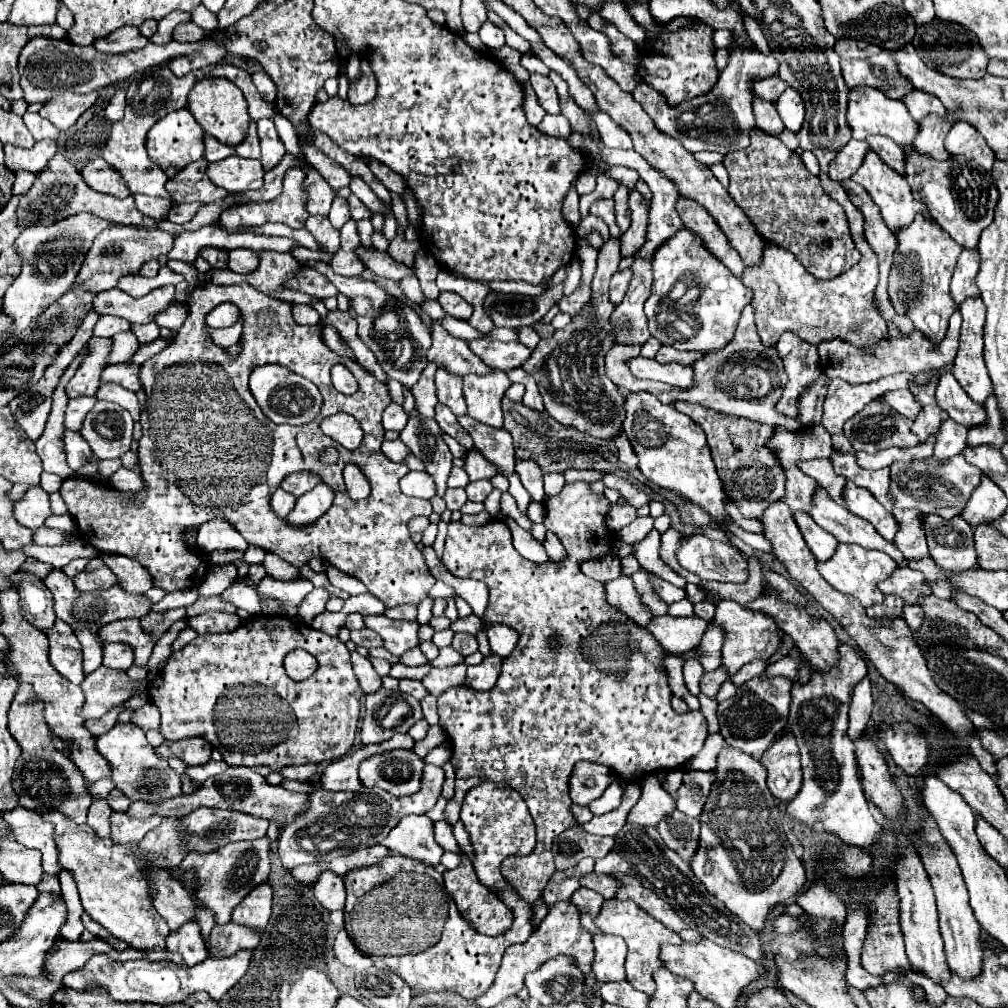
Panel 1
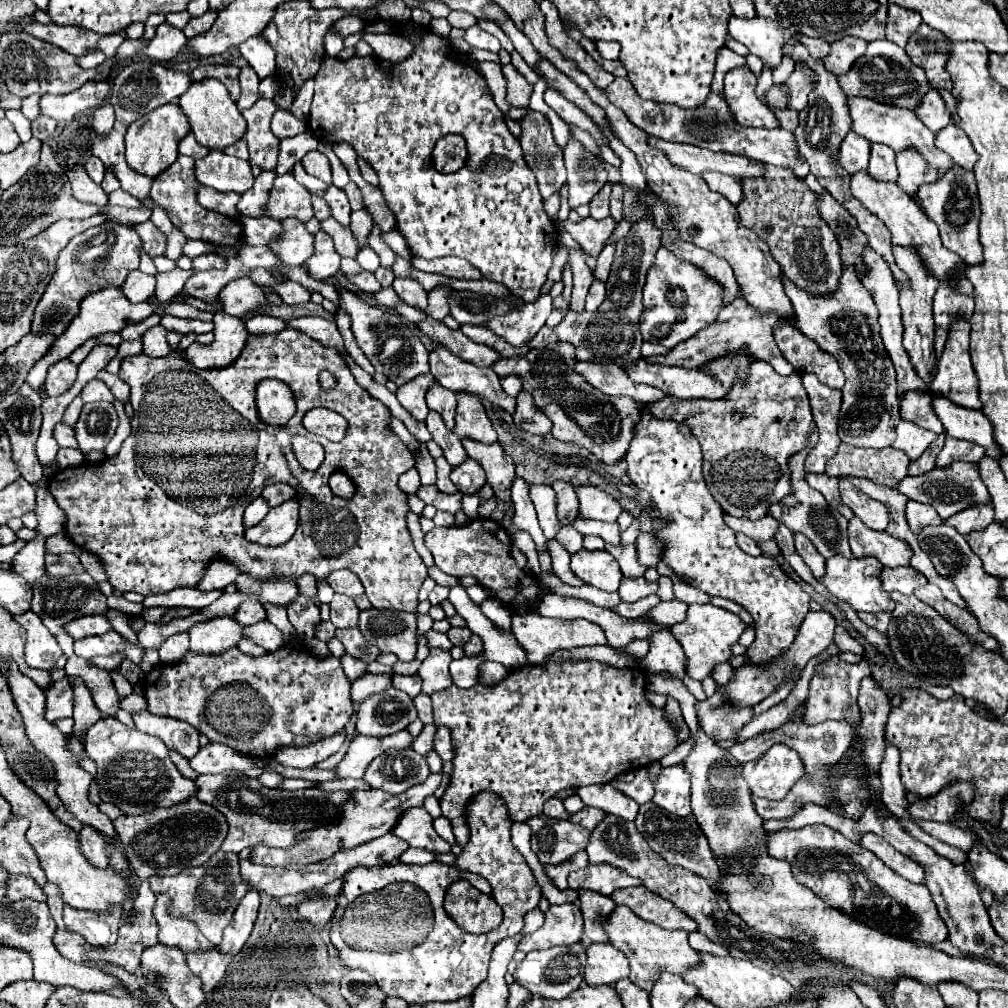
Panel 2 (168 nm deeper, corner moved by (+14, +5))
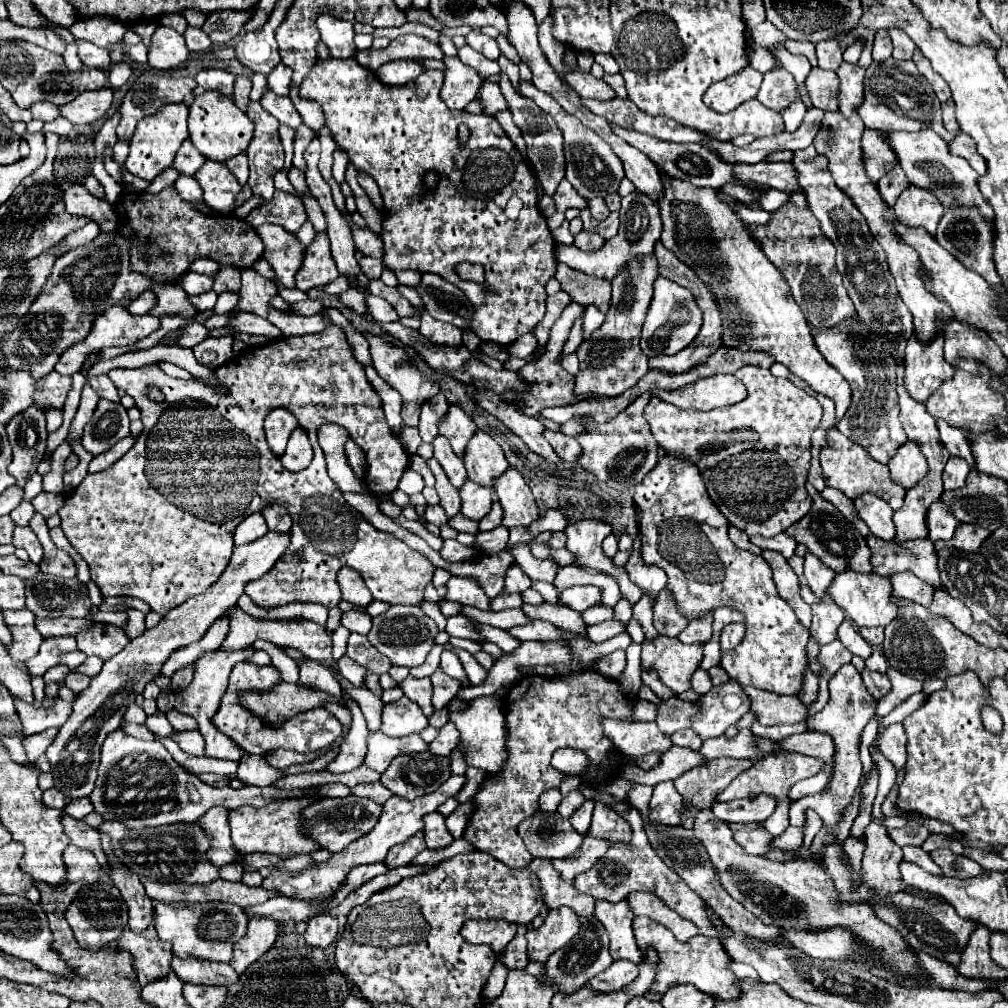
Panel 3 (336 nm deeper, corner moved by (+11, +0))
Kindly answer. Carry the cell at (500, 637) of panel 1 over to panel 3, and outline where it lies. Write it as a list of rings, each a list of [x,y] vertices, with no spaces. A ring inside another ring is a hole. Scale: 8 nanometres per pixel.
[[[453,576],[447,582],[447,600],[457,600],[467,606],[475,606],[481,610],[489,610],[491,600],[483,594],[483,588],[469,576]]]

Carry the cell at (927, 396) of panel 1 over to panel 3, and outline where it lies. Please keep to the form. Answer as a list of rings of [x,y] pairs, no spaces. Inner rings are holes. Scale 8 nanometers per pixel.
[[[911,440],[899,448],[899,452],[889,460],[887,466],[891,470],[891,480],[895,480],[895,484],[903,486],[905,490],[927,476],[927,460],[919,446],[915,446],[915,442]]]

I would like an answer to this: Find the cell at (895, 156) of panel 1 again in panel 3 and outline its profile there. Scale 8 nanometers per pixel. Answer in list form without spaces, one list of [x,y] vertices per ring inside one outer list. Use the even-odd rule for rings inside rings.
[[[893,168],[889,174],[885,174],[881,180],[879,180],[879,192],[883,196],[883,200],[893,206],[899,198],[899,194],[903,190],[907,190],[909,182],[907,182],[907,176],[901,168]]]

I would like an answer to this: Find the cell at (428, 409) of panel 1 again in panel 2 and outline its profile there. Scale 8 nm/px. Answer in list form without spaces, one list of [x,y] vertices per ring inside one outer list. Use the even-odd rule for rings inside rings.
[[[426,373],[426,375],[414,377],[412,381],[408,381],[408,385],[398,387],[398,391],[396,391],[400,405],[420,421],[424,421],[428,415],[428,405],[424,401],[424,395],[432,383],[434,383],[434,377],[430,373]]]

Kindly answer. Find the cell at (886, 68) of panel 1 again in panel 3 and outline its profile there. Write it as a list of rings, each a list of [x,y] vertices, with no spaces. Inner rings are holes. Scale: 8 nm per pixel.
[[[887,58],[885,62],[873,62],[867,68],[865,98],[857,112],[867,128],[905,130],[905,132],[917,132],[921,128],[931,128],[947,142],[951,142],[953,138],[953,134],[949,134],[943,128],[941,104],[935,92],[931,90],[931,84],[919,74],[917,66],[911,60],[899,62],[895,58]]]

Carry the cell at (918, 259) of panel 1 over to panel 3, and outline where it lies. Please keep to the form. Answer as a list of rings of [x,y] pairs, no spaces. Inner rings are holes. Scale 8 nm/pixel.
[[[915,336],[905,352],[905,390],[917,402],[927,398],[955,374],[955,368],[943,358],[943,336],[937,336],[929,346],[921,346]]]

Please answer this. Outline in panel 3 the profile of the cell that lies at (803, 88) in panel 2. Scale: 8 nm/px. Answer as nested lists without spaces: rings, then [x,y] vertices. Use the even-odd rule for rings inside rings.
[[[813,68],[807,76],[807,90],[815,108],[837,110],[839,108],[839,76],[829,70]]]

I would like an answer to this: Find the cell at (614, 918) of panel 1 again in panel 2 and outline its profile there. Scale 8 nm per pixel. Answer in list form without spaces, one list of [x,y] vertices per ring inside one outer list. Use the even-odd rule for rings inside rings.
[[[616,905],[616,909],[612,911],[612,917],[608,917],[608,921],[600,921],[600,923],[602,923],[602,929],[608,933],[610,943],[620,947],[624,951],[624,955],[628,957],[630,981],[644,991],[652,989],[658,973],[668,971],[674,975],[684,975],[684,971],[698,961],[698,955],[688,945],[688,935],[684,931],[664,931],[658,925],[652,925],[652,923],[640,919],[626,905]]]

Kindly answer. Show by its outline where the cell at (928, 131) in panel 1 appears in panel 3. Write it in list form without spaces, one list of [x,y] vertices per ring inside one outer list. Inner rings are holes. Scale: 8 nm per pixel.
[[[909,186],[897,204],[893,206],[899,224],[907,228],[925,228],[931,236],[935,236],[939,218],[943,216],[943,208],[939,200],[929,192],[915,186]]]

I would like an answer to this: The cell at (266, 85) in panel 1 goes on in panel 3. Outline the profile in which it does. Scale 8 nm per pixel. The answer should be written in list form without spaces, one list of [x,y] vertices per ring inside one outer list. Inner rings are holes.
[[[245,76],[235,78],[235,90],[233,90],[233,100],[241,110],[247,110],[249,104],[249,92],[251,92],[251,80]]]

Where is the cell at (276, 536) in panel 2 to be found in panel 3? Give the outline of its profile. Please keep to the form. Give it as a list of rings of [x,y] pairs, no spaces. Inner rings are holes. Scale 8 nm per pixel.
[[[267,532],[263,538],[251,544],[235,546],[229,566],[209,590],[205,590],[195,598],[189,598],[185,604],[171,610],[167,616],[163,616],[163,620],[155,628],[145,630],[139,638],[131,640],[119,654],[115,654],[105,662],[103,670],[95,678],[91,678],[89,688],[83,690],[79,698],[75,698],[69,720],[59,728],[55,742],[47,748],[51,774],[55,780],[55,788],[59,792],[67,794],[69,798],[83,798],[93,792],[97,768],[99,768],[101,744],[109,732],[121,726],[123,714],[131,704],[131,694],[133,696],[141,694],[145,686],[161,674],[161,666],[175,650],[201,640],[207,628],[227,608],[237,604],[245,584],[261,578],[267,570],[271,570],[273,564],[279,560],[279,556],[287,550],[287,546],[289,546],[289,534],[275,534],[275,532]]]

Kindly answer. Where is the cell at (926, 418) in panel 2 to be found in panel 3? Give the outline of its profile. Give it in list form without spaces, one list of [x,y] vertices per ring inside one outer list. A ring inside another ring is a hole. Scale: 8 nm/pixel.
[[[943,420],[937,422],[937,428],[939,428],[939,432],[941,432],[941,442],[943,442],[943,446],[951,452],[951,456],[963,458],[971,468],[975,468],[975,458],[973,458],[971,444],[969,444],[965,432],[959,430],[959,428],[955,428],[955,426],[949,426],[949,424],[943,422]]]

